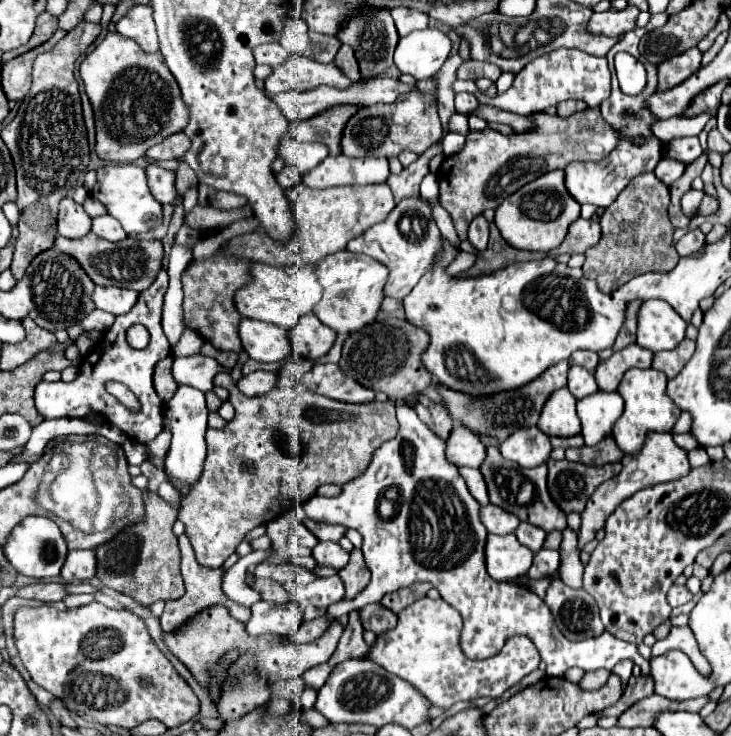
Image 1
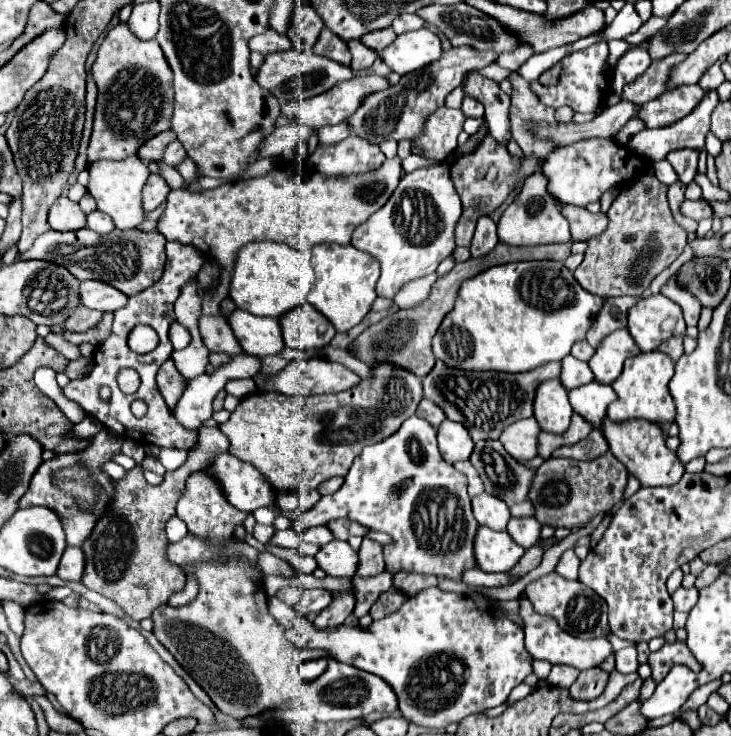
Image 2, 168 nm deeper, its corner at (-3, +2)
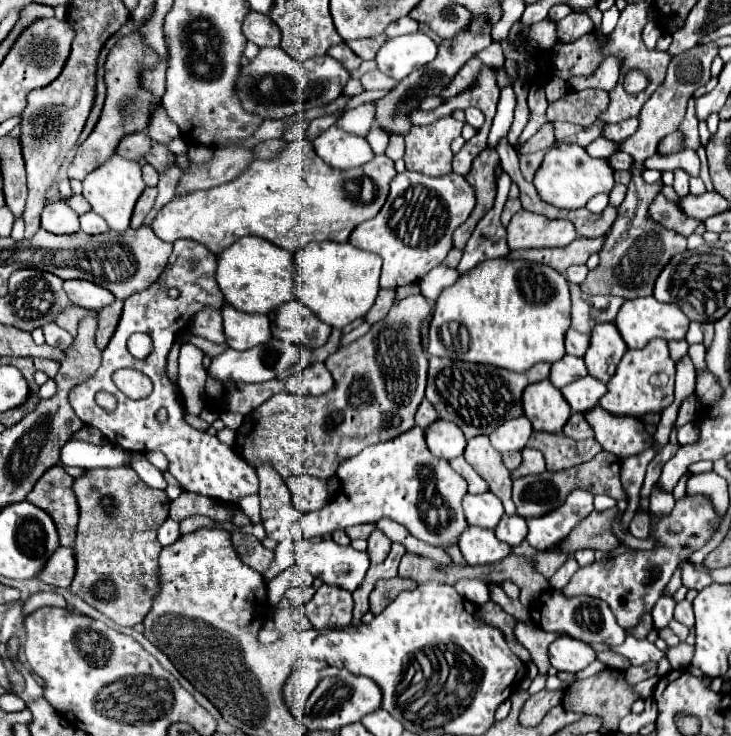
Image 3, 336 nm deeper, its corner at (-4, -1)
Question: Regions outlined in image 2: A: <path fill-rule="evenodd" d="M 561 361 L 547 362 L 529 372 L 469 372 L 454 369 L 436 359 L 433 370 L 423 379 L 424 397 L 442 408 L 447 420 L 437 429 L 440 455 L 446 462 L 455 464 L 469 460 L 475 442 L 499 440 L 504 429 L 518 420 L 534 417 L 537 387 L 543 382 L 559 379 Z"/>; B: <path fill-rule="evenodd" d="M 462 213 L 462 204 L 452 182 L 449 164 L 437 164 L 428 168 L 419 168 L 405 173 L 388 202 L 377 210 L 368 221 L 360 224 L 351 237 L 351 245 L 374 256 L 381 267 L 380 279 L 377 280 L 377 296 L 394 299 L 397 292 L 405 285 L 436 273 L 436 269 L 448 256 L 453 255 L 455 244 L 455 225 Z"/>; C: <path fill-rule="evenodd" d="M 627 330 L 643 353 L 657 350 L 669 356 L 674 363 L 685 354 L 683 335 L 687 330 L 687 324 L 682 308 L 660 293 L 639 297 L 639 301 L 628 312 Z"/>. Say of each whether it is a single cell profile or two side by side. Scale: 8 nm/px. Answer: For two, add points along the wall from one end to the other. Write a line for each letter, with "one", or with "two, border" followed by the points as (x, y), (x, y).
A: two, border (447, 419), (461, 423), (467, 429), (468, 435), (474, 443)
B: one
C: two, border (682, 337), (679, 335), (668, 337), (657, 349)

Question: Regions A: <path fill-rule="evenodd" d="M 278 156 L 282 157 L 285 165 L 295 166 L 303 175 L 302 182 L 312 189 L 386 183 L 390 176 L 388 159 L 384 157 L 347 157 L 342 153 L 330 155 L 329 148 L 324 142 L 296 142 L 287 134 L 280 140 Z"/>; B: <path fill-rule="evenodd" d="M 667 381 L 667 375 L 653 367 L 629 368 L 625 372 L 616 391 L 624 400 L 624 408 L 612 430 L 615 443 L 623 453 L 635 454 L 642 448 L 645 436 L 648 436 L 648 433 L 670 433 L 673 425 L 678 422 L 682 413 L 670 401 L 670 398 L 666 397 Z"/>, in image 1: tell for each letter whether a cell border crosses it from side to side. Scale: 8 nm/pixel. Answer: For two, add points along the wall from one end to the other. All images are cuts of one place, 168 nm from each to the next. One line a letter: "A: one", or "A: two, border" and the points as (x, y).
A: two, border (329, 155), (316, 165), (303, 175)
B: one

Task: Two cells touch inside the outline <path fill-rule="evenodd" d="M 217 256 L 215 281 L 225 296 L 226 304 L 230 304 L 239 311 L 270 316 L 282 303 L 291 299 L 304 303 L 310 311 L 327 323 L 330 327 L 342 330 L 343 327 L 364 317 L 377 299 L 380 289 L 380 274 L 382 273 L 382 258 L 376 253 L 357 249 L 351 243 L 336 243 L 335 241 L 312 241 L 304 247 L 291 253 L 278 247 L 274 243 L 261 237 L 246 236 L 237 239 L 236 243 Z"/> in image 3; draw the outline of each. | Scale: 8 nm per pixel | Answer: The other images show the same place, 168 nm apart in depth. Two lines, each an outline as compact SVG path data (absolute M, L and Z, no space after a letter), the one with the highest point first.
M246 236L217 256L215 281L226 304L239 311L270 316L282 303L296 298L294 294L294 261L292 253L261 237Z
M312 241L292 254L294 294L310 311L330 327L343 327L364 317L377 299L382 273L382 258L376 253L357 249L351 243Z

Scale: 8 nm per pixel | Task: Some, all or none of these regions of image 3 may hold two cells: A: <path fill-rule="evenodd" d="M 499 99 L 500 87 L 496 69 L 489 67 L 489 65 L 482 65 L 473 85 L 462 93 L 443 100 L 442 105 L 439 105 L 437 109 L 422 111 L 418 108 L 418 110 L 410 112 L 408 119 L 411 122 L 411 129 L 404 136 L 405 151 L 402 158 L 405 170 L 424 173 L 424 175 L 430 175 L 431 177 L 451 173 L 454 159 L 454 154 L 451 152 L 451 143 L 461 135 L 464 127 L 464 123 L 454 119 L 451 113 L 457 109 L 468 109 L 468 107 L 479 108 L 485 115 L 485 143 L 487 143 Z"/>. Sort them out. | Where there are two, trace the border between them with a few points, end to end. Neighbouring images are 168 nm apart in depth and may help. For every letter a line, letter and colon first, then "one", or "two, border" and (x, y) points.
A: two, border (450, 116), (442, 116), (428, 124), (411, 126)

